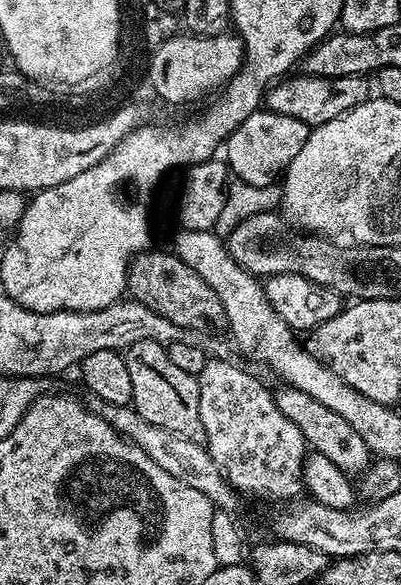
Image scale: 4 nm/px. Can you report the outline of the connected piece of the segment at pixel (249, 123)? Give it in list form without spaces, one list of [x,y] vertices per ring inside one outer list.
[[[260,109],[245,117],[237,129],[233,129],[225,144],[225,162],[230,174],[238,182],[257,185],[258,187],[272,186],[286,171],[287,167],[301,153],[301,145],[309,137],[311,128],[305,121],[297,121],[297,117],[285,117],[285,113],[273,113]]]

